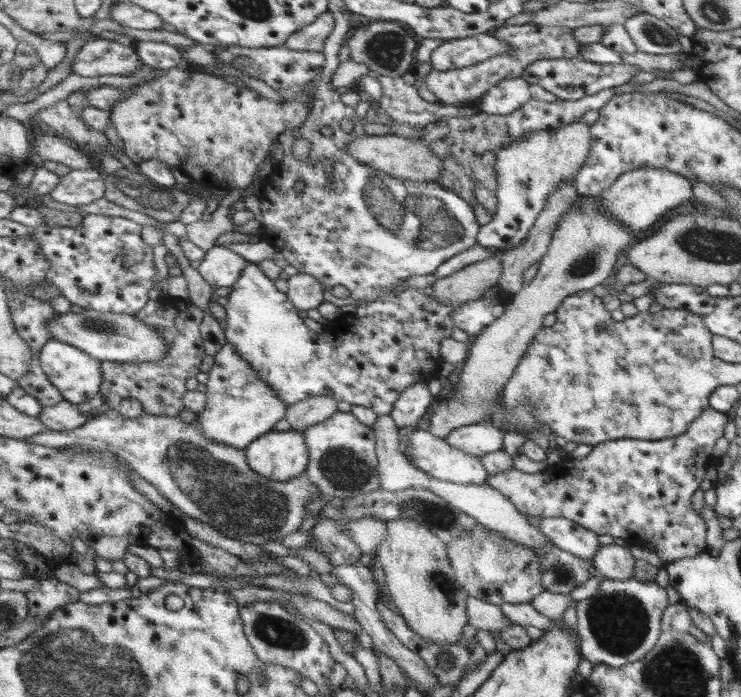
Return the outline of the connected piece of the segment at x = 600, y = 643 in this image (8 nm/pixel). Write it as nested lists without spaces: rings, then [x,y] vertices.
[[[602,580],[592,598],[578,602],[579,618],[576,627],[585,658],[593,665],[604,664],[610,668],[640,662],[656,646],[662,632],[661,618],[668,603],[666,590],[655,582]]]

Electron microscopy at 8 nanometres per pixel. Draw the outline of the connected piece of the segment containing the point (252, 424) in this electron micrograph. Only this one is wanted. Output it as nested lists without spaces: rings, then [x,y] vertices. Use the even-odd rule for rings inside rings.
[[[227,342],[226,346],[215,356],[215,364],[210,371],[208,380],[209,403],[204,412],[198,414],[198,419],[203,433],[216,443],[232,445],[238,449],[248,449],[255,440],[268,432],[275,430],[276,425],[287,418],[289,404],[283,401],[283,397],[263,376],[259,375],[260,370],[255,369],[254,364],[250,364],[240,353],[239,348]]]

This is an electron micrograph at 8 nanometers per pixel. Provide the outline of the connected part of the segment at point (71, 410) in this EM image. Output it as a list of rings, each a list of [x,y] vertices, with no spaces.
[[[65,400],[56,406],[47,406],[39,416],[47,425],[48,430],[66,432],[84,426],[89,420],[89,414],[82,413],[80,406]]]

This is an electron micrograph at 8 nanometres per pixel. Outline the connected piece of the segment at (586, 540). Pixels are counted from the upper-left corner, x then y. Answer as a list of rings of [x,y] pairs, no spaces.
[[[544,517],[541,528],[553,544],[582,558],[591,559],[601,545],[596,533],[570,518]]]

